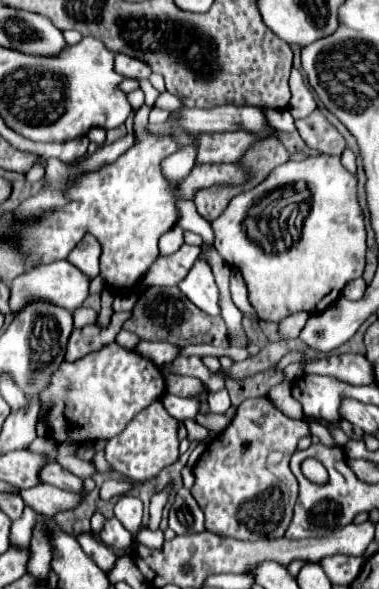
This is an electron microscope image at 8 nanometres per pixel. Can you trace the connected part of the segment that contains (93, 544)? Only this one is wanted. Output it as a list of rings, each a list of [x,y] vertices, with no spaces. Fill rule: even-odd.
[[[81,532],[81,534],[77,536],[77,542],[81,544],[83,552],[97,562],[97,566],[99,566],[101,570],[107,572],[107,570],[115,564],[117,556],[115,556],[105,544],[101,544],[91,532]]]

